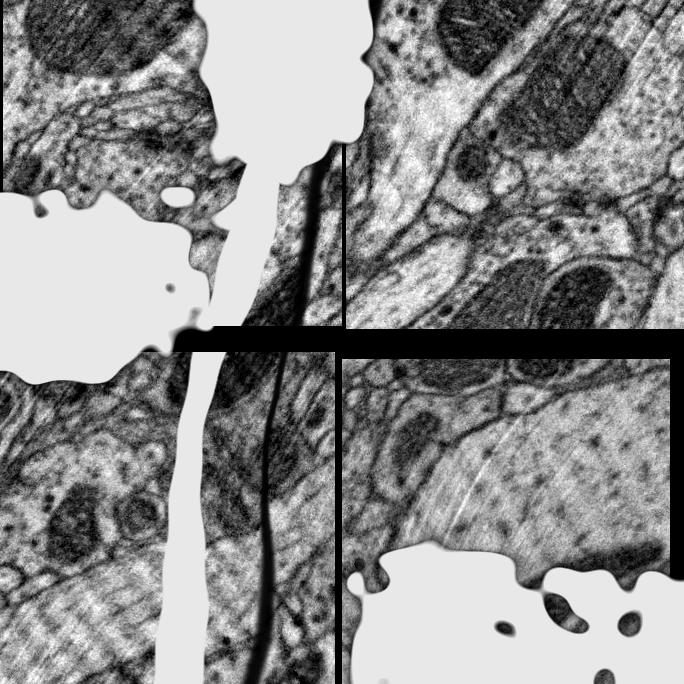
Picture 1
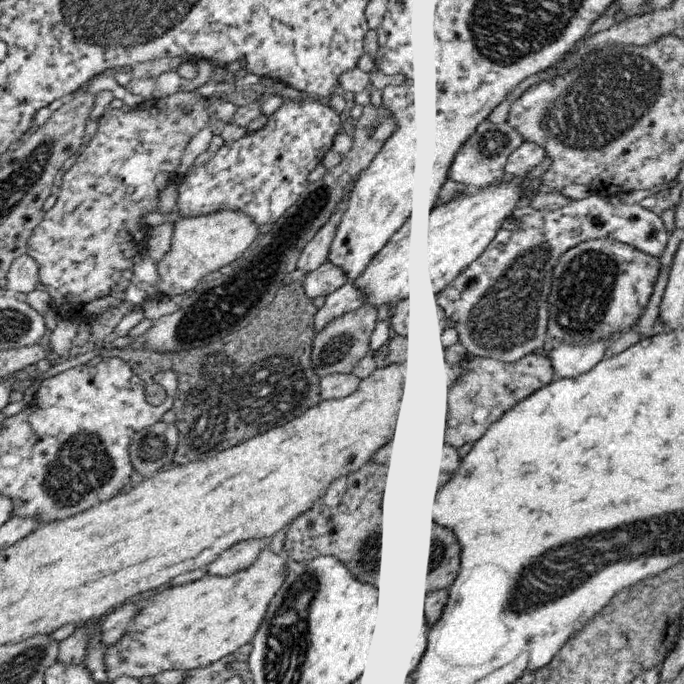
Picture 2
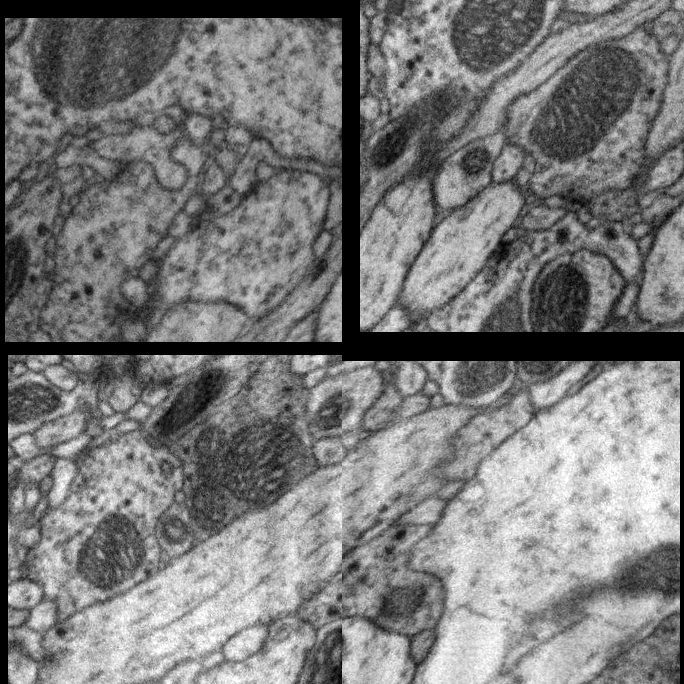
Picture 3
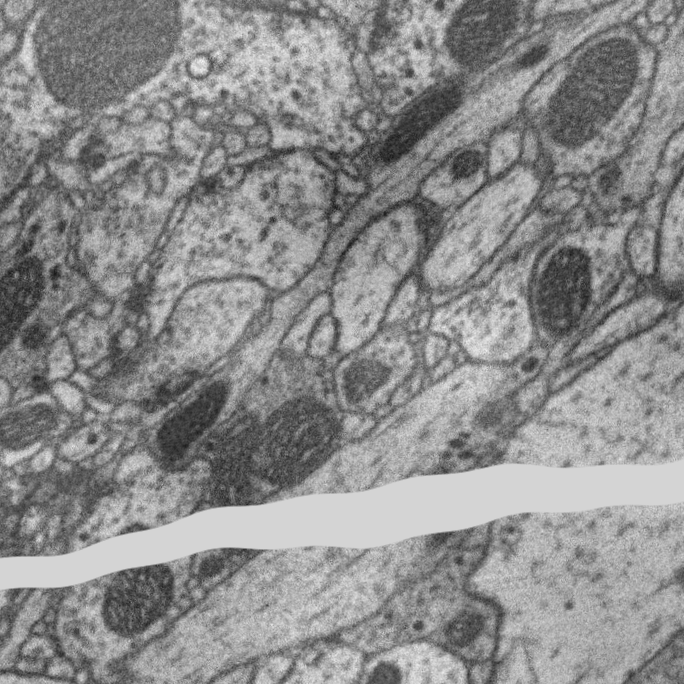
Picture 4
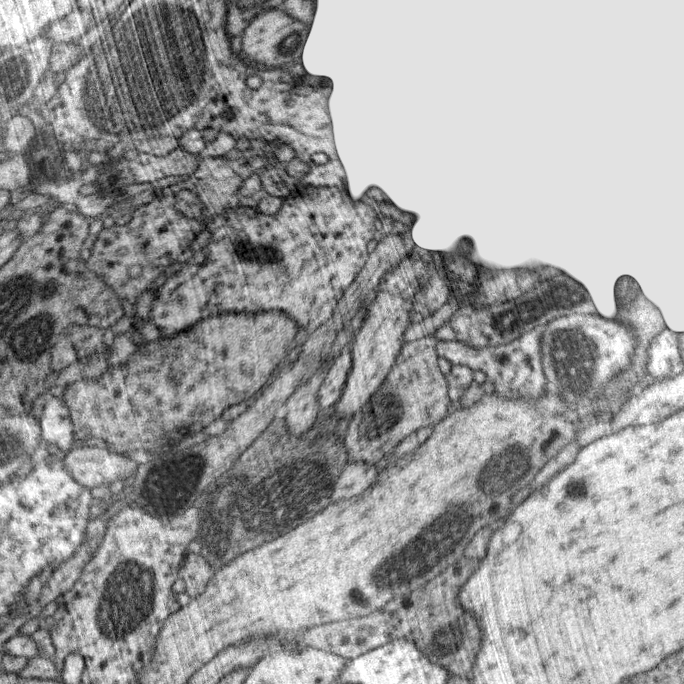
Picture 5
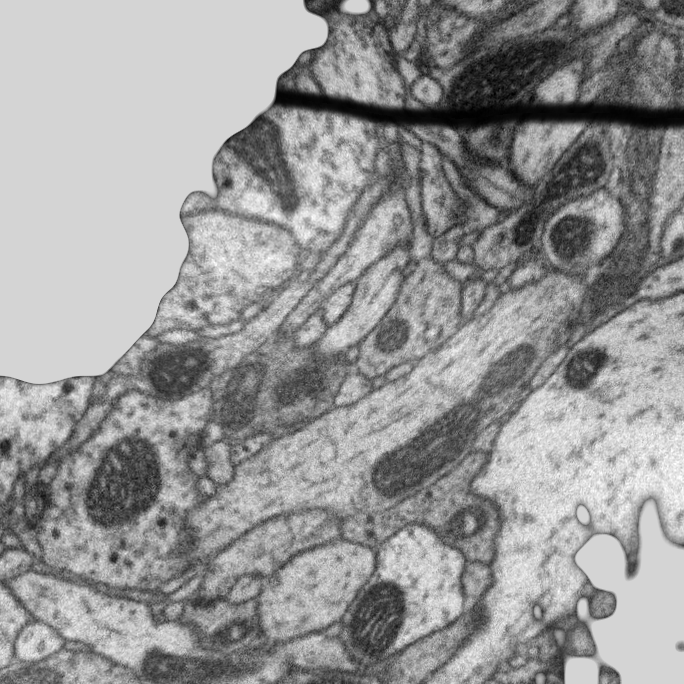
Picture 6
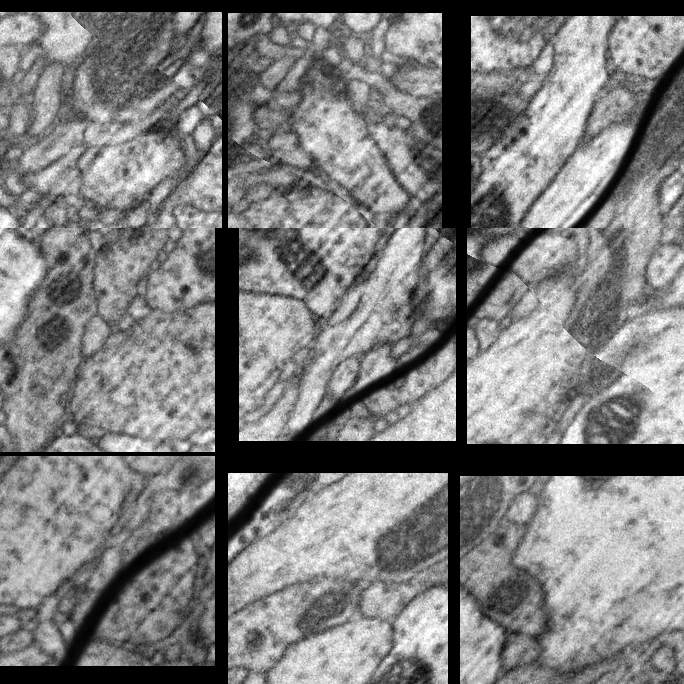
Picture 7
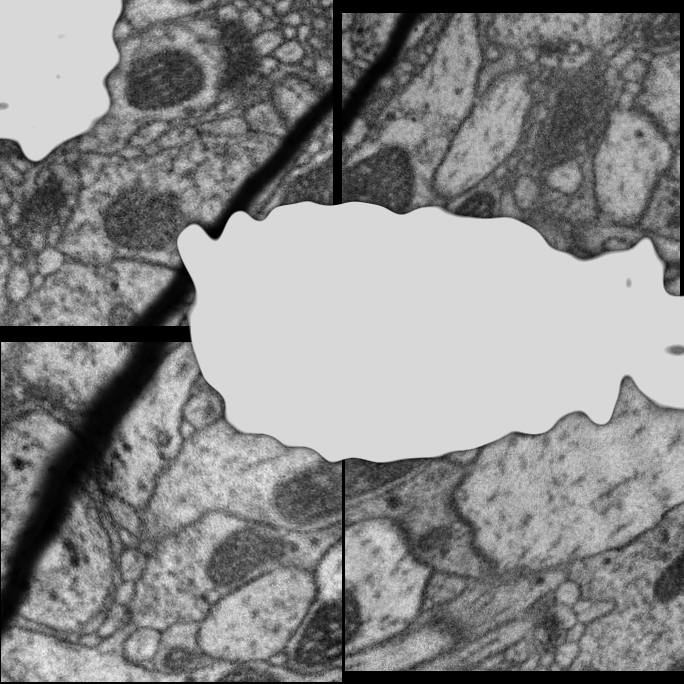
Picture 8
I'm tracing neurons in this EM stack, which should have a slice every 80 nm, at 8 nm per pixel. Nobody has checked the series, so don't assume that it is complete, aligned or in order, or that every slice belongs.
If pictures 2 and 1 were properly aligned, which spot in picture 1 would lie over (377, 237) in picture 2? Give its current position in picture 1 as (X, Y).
(367, 274)

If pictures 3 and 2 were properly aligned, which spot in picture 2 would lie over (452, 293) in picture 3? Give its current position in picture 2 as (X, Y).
(454, 265)

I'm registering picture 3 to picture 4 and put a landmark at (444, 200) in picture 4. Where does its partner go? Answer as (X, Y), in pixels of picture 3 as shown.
(445, 194)

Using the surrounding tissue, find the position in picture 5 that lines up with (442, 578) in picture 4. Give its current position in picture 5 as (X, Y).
(421, 591)

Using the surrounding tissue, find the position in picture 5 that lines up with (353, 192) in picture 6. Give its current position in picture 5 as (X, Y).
(347, 272)

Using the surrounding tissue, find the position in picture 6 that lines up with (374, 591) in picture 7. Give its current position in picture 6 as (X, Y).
(369, 514)

